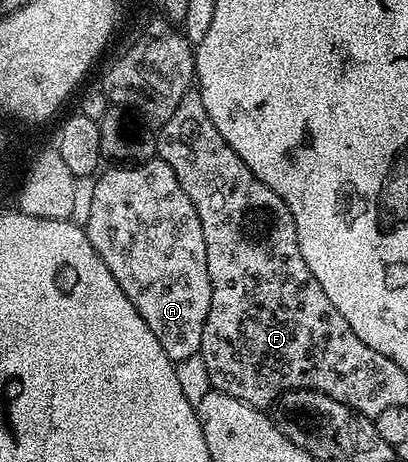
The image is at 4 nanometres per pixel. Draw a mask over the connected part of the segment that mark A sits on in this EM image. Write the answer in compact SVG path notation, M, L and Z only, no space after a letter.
M153 156L150 162L145 161L113 164L110 170L102 169L96 175L90 219L83 229L91 240L91 248L99 252L111 276L115 276L115 284L123 288L127 300L135 304L135 312L143 316L147 328L155 332L155 340L163 344L163 352L167 352L167 356L176 364L201 352L203 324L211 308L207 244L203 244L203 224L199 224L199 216L187 192L183 192L183 184L179 184L171 164L159 156Z

